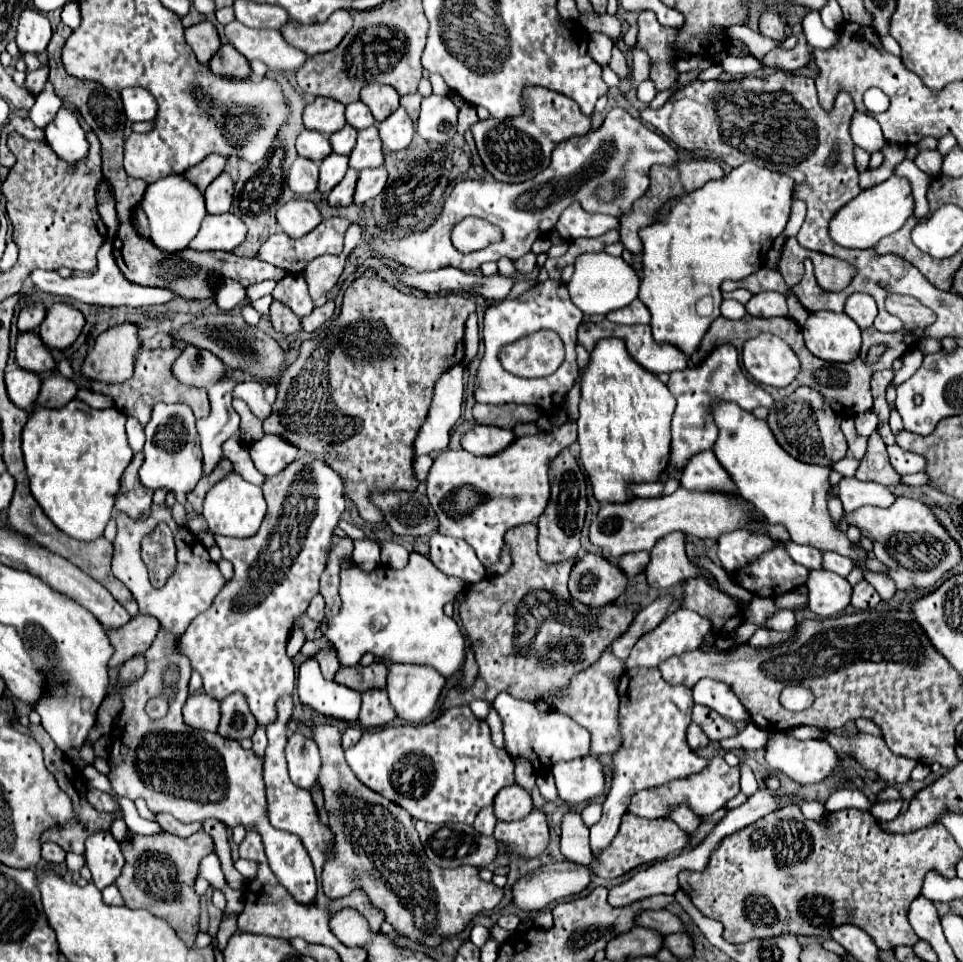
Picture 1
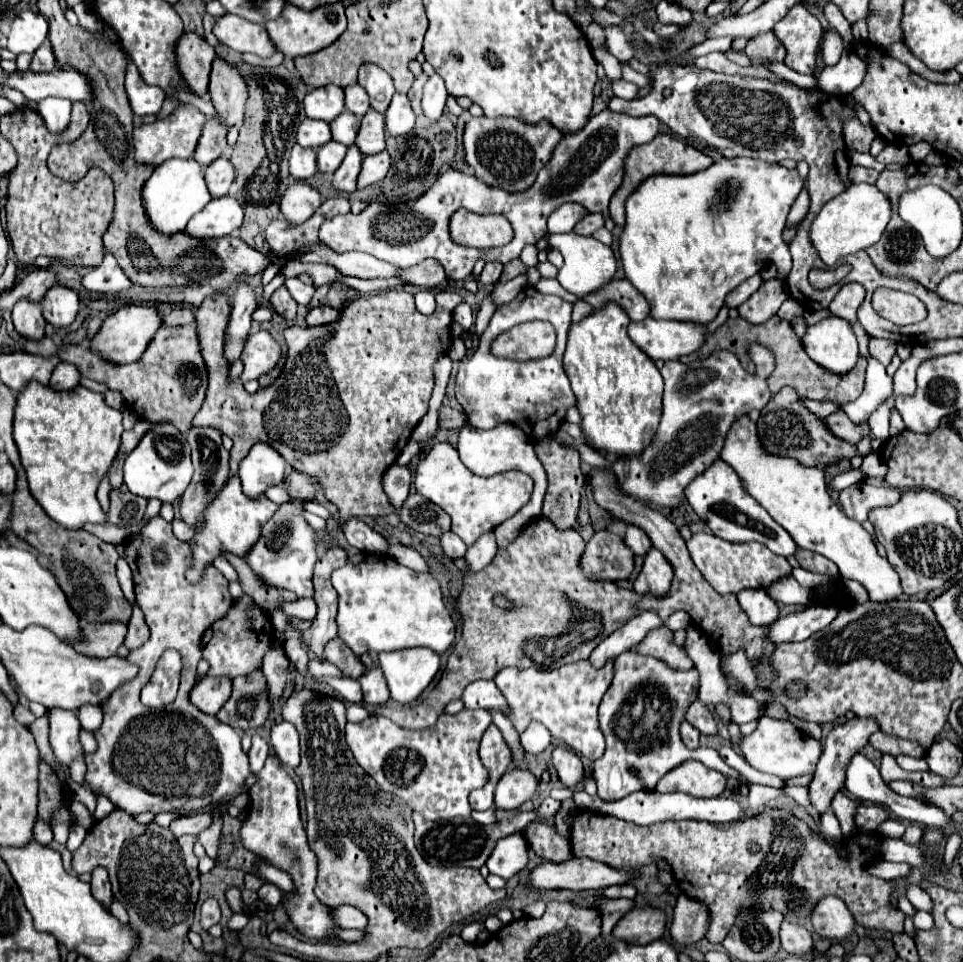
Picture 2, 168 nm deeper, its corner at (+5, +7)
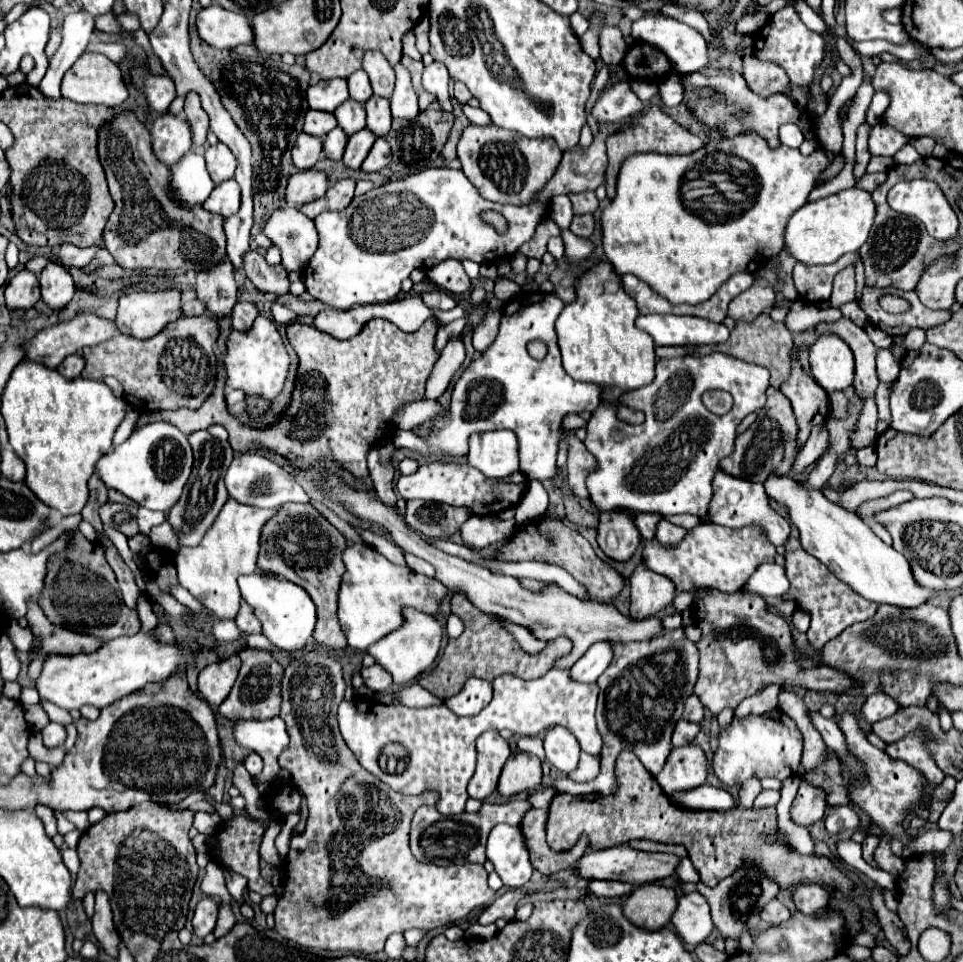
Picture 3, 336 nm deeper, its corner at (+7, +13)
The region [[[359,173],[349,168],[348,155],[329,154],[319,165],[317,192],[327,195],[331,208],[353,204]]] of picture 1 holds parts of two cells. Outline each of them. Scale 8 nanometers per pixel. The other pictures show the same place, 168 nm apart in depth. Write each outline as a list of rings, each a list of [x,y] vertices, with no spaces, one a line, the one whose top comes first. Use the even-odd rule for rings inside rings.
[[[329,154],[319,165],[317,192],[328,195],[344,179],[349,169],[348,155]]]
[[[349,168],[344,179],[334,186],[334,189],[327,195],[327,202],[331,208],[346,207],[353,204],[353,195],[359,173]]]

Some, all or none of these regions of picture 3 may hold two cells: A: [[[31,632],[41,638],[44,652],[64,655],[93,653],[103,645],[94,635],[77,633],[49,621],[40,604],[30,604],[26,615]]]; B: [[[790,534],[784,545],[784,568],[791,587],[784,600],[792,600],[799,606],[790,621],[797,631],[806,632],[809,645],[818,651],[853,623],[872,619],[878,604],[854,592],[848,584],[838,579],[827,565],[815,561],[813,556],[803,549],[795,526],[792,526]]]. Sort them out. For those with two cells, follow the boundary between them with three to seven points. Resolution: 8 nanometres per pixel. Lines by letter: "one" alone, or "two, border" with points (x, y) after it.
A: one
B: two, border (799, 606), (809, 616), (809, 627), (806, 632)

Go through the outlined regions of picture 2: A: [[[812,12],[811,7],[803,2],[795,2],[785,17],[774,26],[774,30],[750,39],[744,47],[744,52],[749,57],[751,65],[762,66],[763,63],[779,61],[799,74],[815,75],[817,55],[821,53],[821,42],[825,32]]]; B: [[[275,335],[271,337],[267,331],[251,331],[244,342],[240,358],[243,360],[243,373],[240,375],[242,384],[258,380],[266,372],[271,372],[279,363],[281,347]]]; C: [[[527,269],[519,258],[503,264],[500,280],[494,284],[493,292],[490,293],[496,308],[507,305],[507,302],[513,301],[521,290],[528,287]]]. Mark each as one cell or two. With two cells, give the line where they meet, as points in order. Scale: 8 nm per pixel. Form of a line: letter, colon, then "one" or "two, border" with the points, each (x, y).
A: two, border (773, 30), (773, 36), (785, 52), (784, 62)
B: one
C: two, border (525, 273), (522, 272), (506, 281), (500, 281)

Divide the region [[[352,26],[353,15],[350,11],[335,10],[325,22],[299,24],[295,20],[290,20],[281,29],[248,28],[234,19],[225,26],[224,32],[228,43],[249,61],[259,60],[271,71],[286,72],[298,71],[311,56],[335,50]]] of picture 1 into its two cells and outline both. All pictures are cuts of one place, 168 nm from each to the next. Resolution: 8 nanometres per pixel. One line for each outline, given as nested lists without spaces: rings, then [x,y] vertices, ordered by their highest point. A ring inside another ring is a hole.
[[[335,10],[325,22],[299,24],[290,20],[281,31],[290,46],[311,57],[335,50],[352,26],[353,15],[350,11]]]
[[[233,20],[224,28],[228,43],[249,61],[259,60],[275,72],[298,71],[309,58],[282,36],[281,29],[248,28]]]

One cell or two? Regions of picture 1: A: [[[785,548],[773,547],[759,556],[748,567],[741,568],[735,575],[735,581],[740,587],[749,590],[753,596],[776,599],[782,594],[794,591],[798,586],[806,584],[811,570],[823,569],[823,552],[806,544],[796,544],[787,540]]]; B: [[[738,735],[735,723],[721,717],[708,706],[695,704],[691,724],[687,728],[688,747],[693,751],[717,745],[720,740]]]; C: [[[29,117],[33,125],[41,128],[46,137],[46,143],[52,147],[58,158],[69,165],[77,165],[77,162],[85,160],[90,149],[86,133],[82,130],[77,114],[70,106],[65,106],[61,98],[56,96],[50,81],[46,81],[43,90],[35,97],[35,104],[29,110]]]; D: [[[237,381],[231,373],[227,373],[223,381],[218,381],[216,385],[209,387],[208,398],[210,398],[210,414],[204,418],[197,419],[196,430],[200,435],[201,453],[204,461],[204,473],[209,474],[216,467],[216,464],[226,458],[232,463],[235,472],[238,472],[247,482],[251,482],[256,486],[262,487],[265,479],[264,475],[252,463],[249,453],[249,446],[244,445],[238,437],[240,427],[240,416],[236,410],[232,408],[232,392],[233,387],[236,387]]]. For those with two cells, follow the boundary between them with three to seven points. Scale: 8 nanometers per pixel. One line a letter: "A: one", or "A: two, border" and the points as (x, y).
A: two, border (784, 548), (795, 561), (810, 570)
B: two, border (691, 723), (695, 723), (712, 744)
C: two, border (63, 105), (53, 118), (43, 131)
D: two, border (237, 436), (229, 437), (221, 445), (223, 457)

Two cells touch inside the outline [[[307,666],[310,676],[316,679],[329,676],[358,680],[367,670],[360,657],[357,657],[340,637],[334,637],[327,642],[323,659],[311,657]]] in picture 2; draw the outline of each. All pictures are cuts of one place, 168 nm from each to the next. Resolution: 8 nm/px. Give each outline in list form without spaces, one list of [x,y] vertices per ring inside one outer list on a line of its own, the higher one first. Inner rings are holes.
[[[334,637],[327,642],[324,647],[323,660],[337,666],[345,676],[352,680],[358,680],[367,670],[360,657],[357,657],[340,637]]]
[[[311,657],[310,661],[307,663],[308,672],[313,678],[319,678],[320,676],[333,677],[333,678],[347,678],[345,674],[338,669],[337,666],[332,665],[332,663],[327,662],[327,660],[317,659]]]

